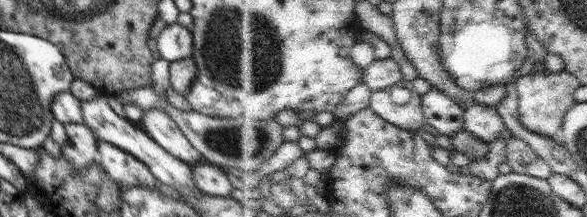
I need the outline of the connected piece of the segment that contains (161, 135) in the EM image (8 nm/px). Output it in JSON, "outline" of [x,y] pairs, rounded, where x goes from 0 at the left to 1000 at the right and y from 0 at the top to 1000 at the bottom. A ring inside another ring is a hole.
{"outline":[[[273,493],[245,507],[240,553],[247,585],[245,608],[302,733],[320,751],[324,770],[349,747],[295,544]]]}

